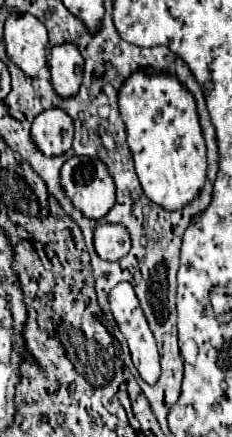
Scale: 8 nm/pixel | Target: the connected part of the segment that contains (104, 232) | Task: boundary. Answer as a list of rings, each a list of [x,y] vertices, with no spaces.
[[[101,222],[95,228],[95,250],[103,260],[119,260],[131,250],[131,236],[121,224]]]

